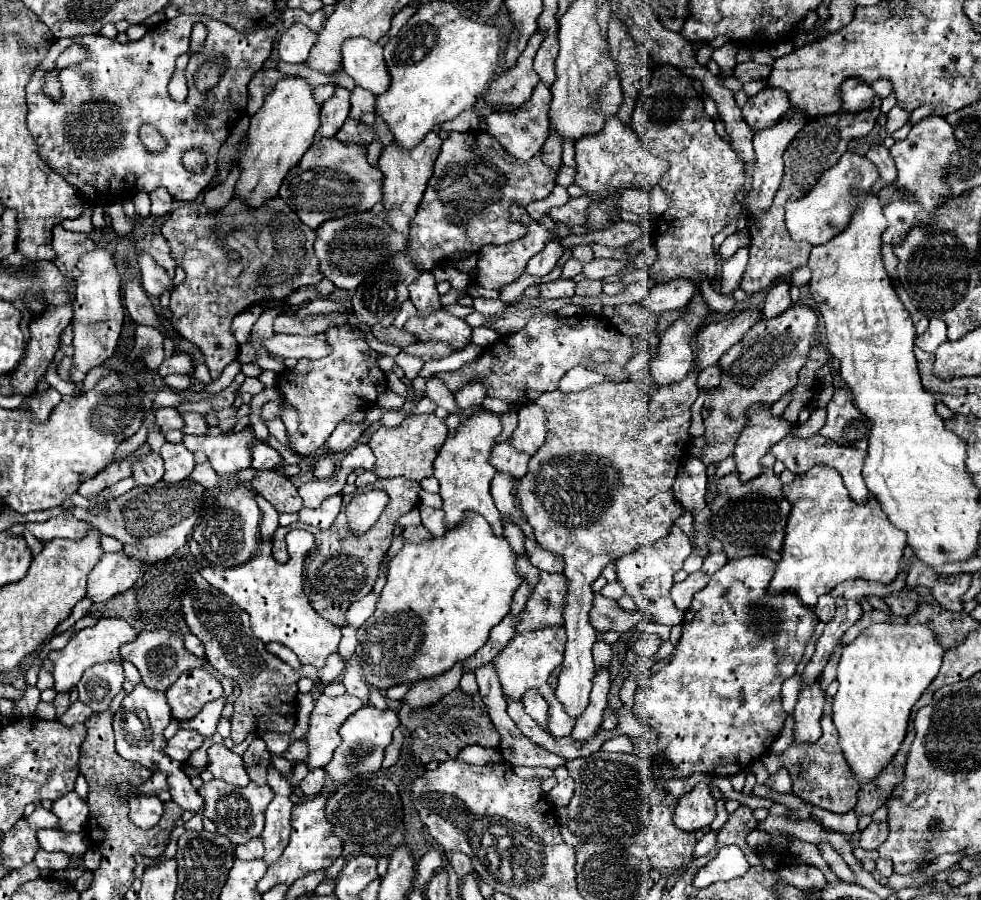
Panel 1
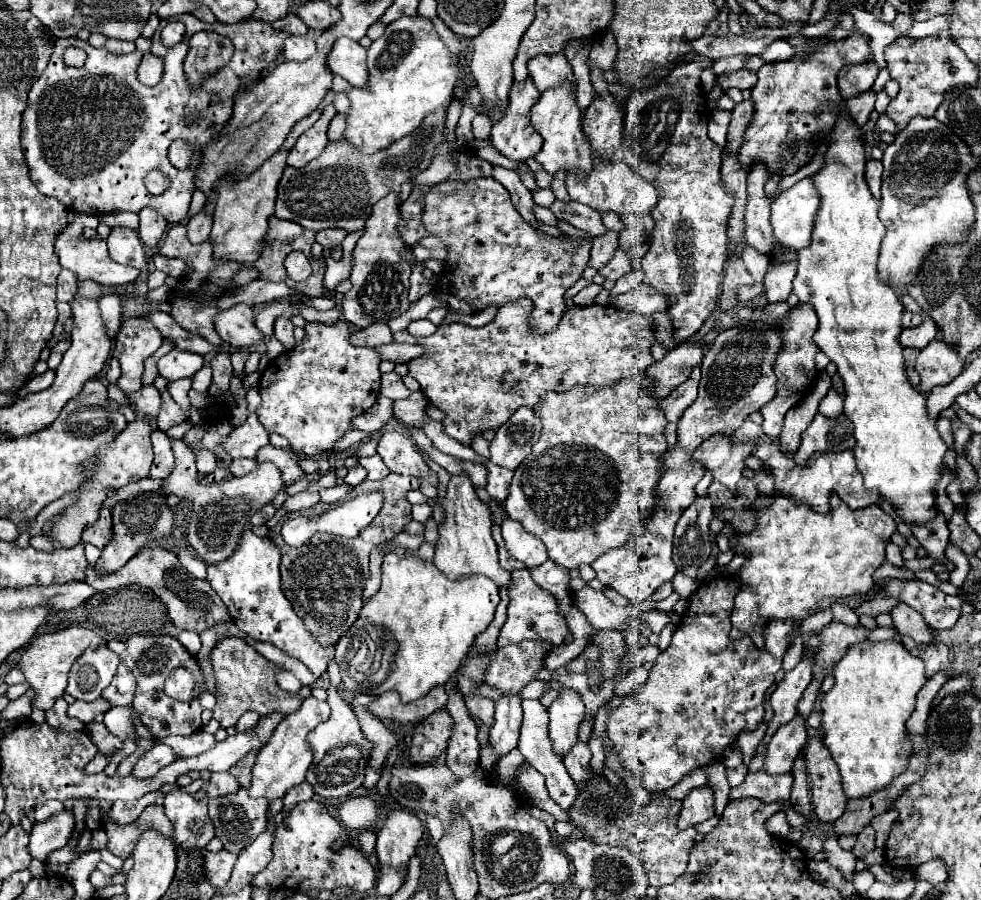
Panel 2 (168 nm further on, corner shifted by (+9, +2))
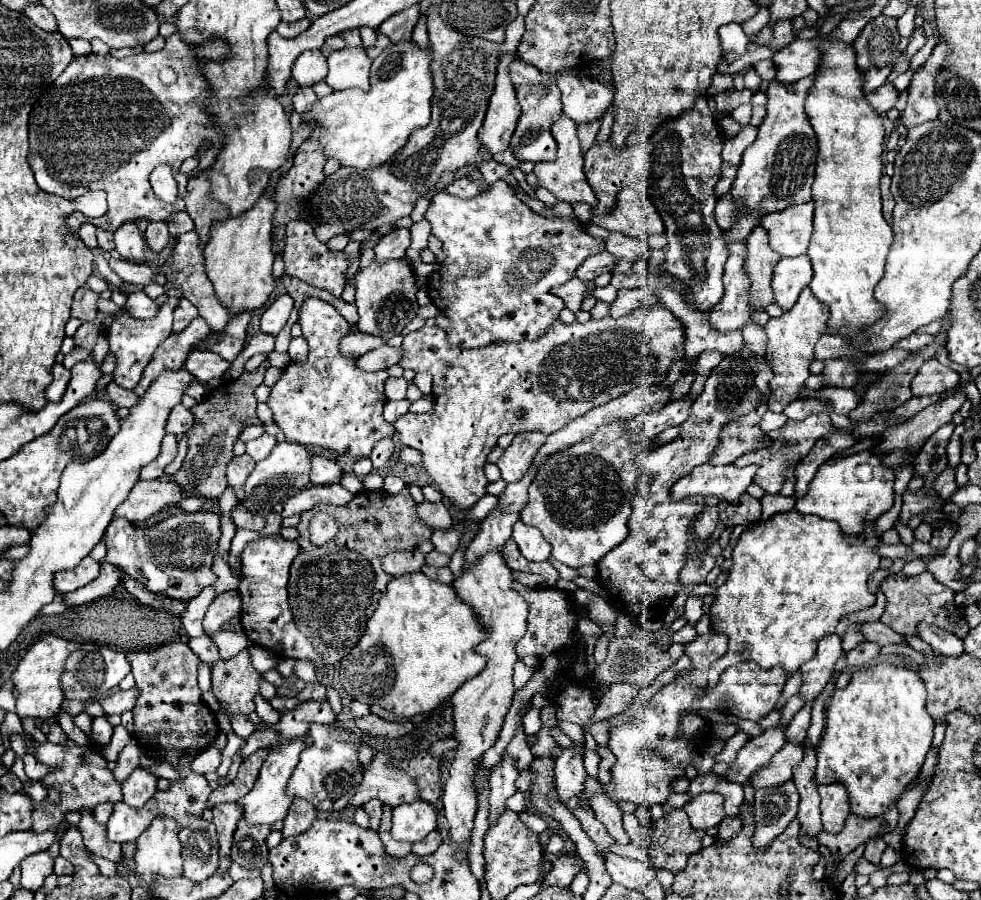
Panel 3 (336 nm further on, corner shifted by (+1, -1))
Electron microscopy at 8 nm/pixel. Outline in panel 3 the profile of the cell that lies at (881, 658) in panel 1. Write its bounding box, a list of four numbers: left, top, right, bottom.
[818,664,934,816]

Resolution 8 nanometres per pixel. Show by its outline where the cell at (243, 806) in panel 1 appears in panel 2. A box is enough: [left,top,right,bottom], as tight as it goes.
[208,789,268,853]

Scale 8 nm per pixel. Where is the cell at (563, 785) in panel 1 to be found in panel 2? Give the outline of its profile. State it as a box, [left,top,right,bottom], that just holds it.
[518,699,578,809]

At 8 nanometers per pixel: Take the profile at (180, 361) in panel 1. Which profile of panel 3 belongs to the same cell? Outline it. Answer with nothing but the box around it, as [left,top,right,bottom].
[184,352,230,384]

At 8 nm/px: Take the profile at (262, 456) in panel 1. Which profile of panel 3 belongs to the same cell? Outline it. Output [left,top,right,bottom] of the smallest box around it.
[310,456,342,484]

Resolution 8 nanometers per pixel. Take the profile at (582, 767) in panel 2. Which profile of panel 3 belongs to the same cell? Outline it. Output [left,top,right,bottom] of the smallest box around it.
[586,778,630,844]

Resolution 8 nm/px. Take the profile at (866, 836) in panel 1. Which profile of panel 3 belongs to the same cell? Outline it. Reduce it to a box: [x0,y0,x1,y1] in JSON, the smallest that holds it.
[864,840,886,864]

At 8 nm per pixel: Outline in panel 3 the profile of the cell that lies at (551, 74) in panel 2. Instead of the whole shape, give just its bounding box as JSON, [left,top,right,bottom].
[558,76,614,124]

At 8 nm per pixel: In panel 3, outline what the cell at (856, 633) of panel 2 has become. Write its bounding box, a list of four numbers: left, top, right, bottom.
[800,634,844,702]

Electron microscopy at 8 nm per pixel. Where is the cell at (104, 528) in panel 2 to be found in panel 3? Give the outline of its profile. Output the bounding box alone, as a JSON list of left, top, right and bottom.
[106,510,220,602]

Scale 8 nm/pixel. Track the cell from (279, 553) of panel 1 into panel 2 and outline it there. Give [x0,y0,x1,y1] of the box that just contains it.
[268,473,418,645]

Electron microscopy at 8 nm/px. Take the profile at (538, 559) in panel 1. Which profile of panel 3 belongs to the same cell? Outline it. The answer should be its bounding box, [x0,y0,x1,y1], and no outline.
[512,520,550,562]

